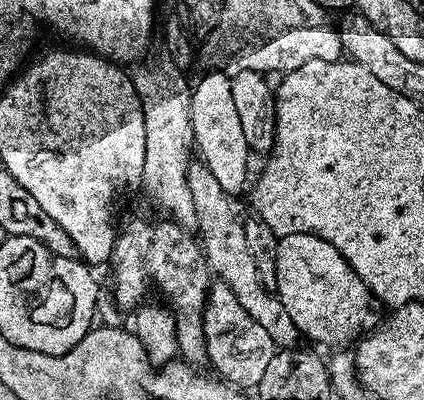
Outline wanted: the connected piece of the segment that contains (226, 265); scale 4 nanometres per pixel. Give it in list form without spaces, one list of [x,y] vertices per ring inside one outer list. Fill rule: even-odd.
[[[202,162],[190,163],[187,183],[191,188],[194,202],[196,221],[195,228],[199,233],[199,243],[203,249],[206,265],[212,270],[216,279],[225,284],[239,298],[239,306],[271,334],[271,342],[278,349],[298,347],[302,339],[301,331],[291,322],[291,314],[287,314],[287,306],[275,294],[267,293],[263,282],[259,282],[259,270],[255,270],[255,261],[251,254],[251,246],[247,246],[247,234],[242,217],[237,217],[233,209],[234,197],[224,192],[219,186],[218,179]],[[201,231],[201,236],[200,232]]]

